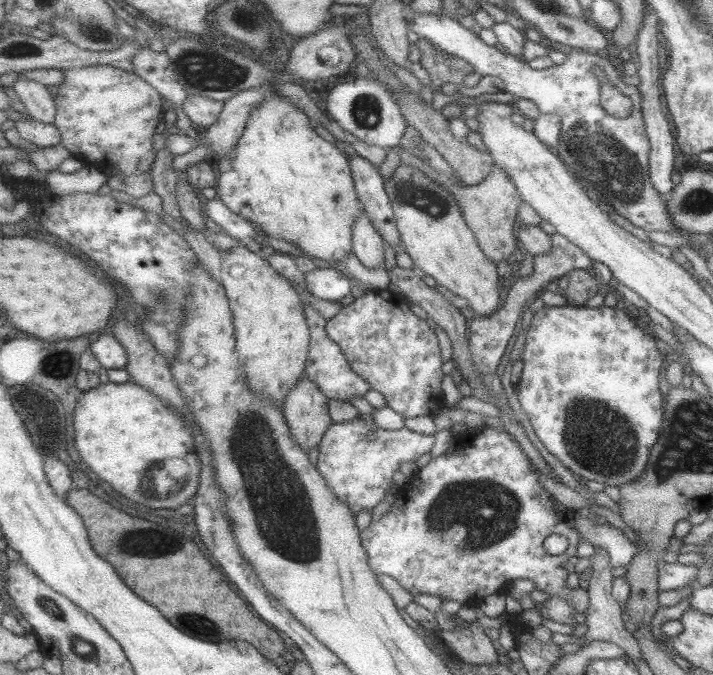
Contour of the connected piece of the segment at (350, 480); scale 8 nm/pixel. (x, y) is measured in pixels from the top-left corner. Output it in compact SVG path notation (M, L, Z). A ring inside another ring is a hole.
M365 417L356 419L345 424L335 423L330 428L320 446L318 465L338 497L350 503L354 515L360 516L364 509L373 511L386 500L394 474L401 470L404 462L416 462L424 454L433 452L437 436L421 434L410 428L386 430L376 421L369 421Z

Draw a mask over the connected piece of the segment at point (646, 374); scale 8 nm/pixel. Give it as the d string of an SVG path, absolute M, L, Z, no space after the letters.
M547 306L540 310L533 320L533 324L528 332L527 342L521 373L521 382L519 383L519 400L522 408L529 416L540 442L552 453L562 464L577 476L584 480L596 480L605 485L620 486L624 483L634 481L642 475L646 469L646 463L650 458L650 450L658 441L662 424L664 420L664 396L659 388L660 368L665 360L656 347L656 337L647 330L638 327L626 315L622 309L608 308L600 306L599 308L588 308L574 306Z

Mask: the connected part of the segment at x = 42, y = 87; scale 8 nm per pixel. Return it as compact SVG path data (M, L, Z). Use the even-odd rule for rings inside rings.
M21 76L14 88L26 105L29 117L46 124L57 124L59 104L46 84Z

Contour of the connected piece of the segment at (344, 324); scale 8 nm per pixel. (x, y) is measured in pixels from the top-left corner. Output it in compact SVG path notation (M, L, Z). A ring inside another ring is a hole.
M374 289L330 319L329 334L341 344L353 370L384 394L390 407L406 418L438 416L447 405L442 380L448 363L442 358L435 328L420 318L411 304L402 293Z

